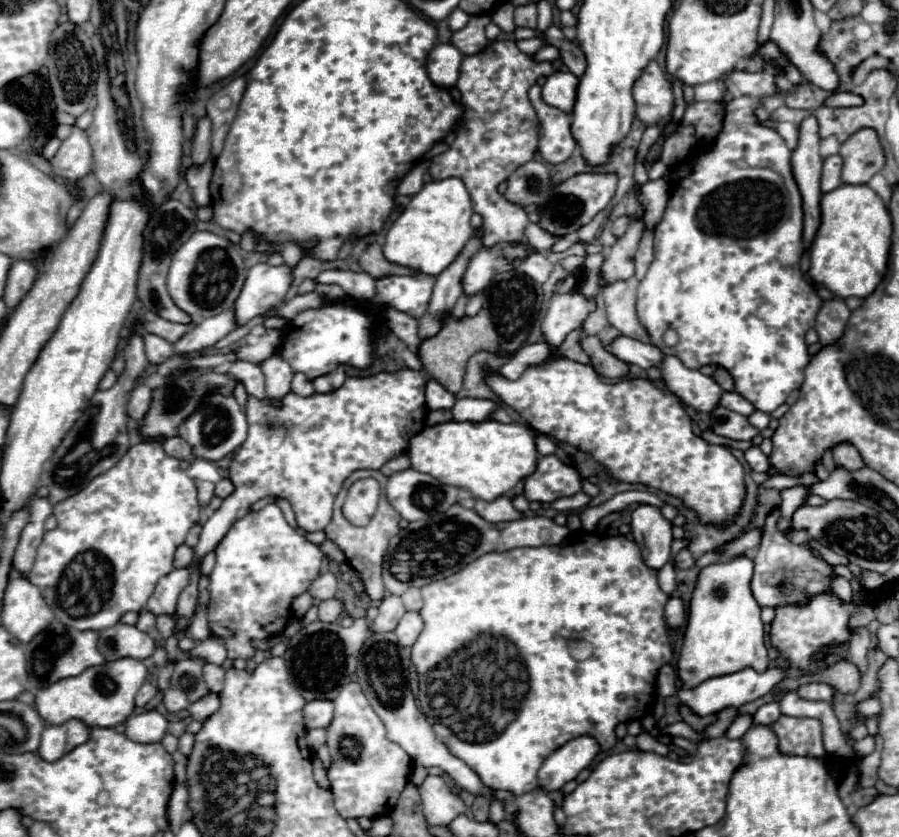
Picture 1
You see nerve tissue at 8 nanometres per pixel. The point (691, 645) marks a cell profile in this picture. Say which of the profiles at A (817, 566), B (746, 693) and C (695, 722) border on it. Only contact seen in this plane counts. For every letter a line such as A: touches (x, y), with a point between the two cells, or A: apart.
A: touches (749, 583)
B: touches (735, 672)
C: apart

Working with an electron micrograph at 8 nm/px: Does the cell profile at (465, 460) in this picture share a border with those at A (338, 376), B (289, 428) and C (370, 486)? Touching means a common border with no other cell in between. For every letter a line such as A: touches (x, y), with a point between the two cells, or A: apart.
A: apart
B: touches (412, 436)
C: apart

